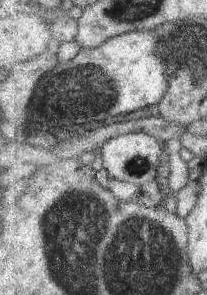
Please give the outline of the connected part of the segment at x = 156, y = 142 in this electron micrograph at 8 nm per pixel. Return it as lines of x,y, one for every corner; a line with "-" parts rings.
130,132
101,147
103,167
111,178
143,186
157,179
163,141
147,132

